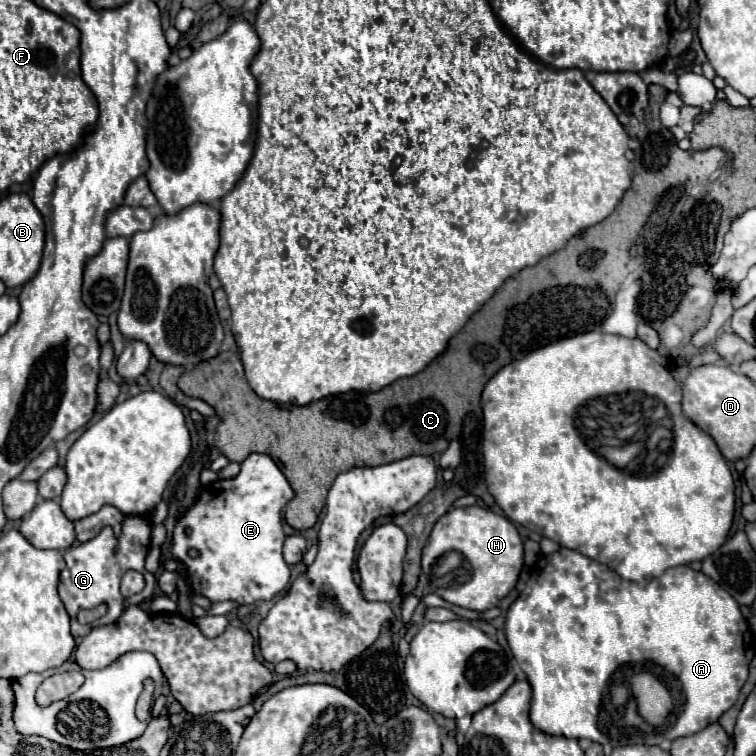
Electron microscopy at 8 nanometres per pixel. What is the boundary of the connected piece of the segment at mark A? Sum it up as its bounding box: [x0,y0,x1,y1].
[506,549,754,747]

